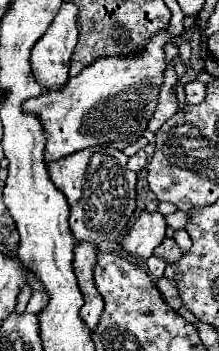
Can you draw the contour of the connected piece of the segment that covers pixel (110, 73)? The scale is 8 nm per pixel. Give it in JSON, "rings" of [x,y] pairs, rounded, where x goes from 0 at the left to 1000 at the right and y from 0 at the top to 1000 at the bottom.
{"rings":[[[890,46],[890,68],[863,85],[836,85],[817,103],[753,91],[717,91],[680,125],[662,125],[662,148],[644,160],[498,160],[434,171],[388,188],[352,217],[333,217],[297,251],[196,262],[178,279],[142,279],[105,296],[123,319],[160,319],[196,342],[205,365],[205,462],[269,456],[352,427],[406,416],[516,416],[562,427],[616,410],[653,376],[671,370],[671,348],[689,342],[744,217],[763,199],[753,177],[753,125],[799,125],[808,137],[845,120],[872,120],[881,97],[909,91],[909,63]]]}

